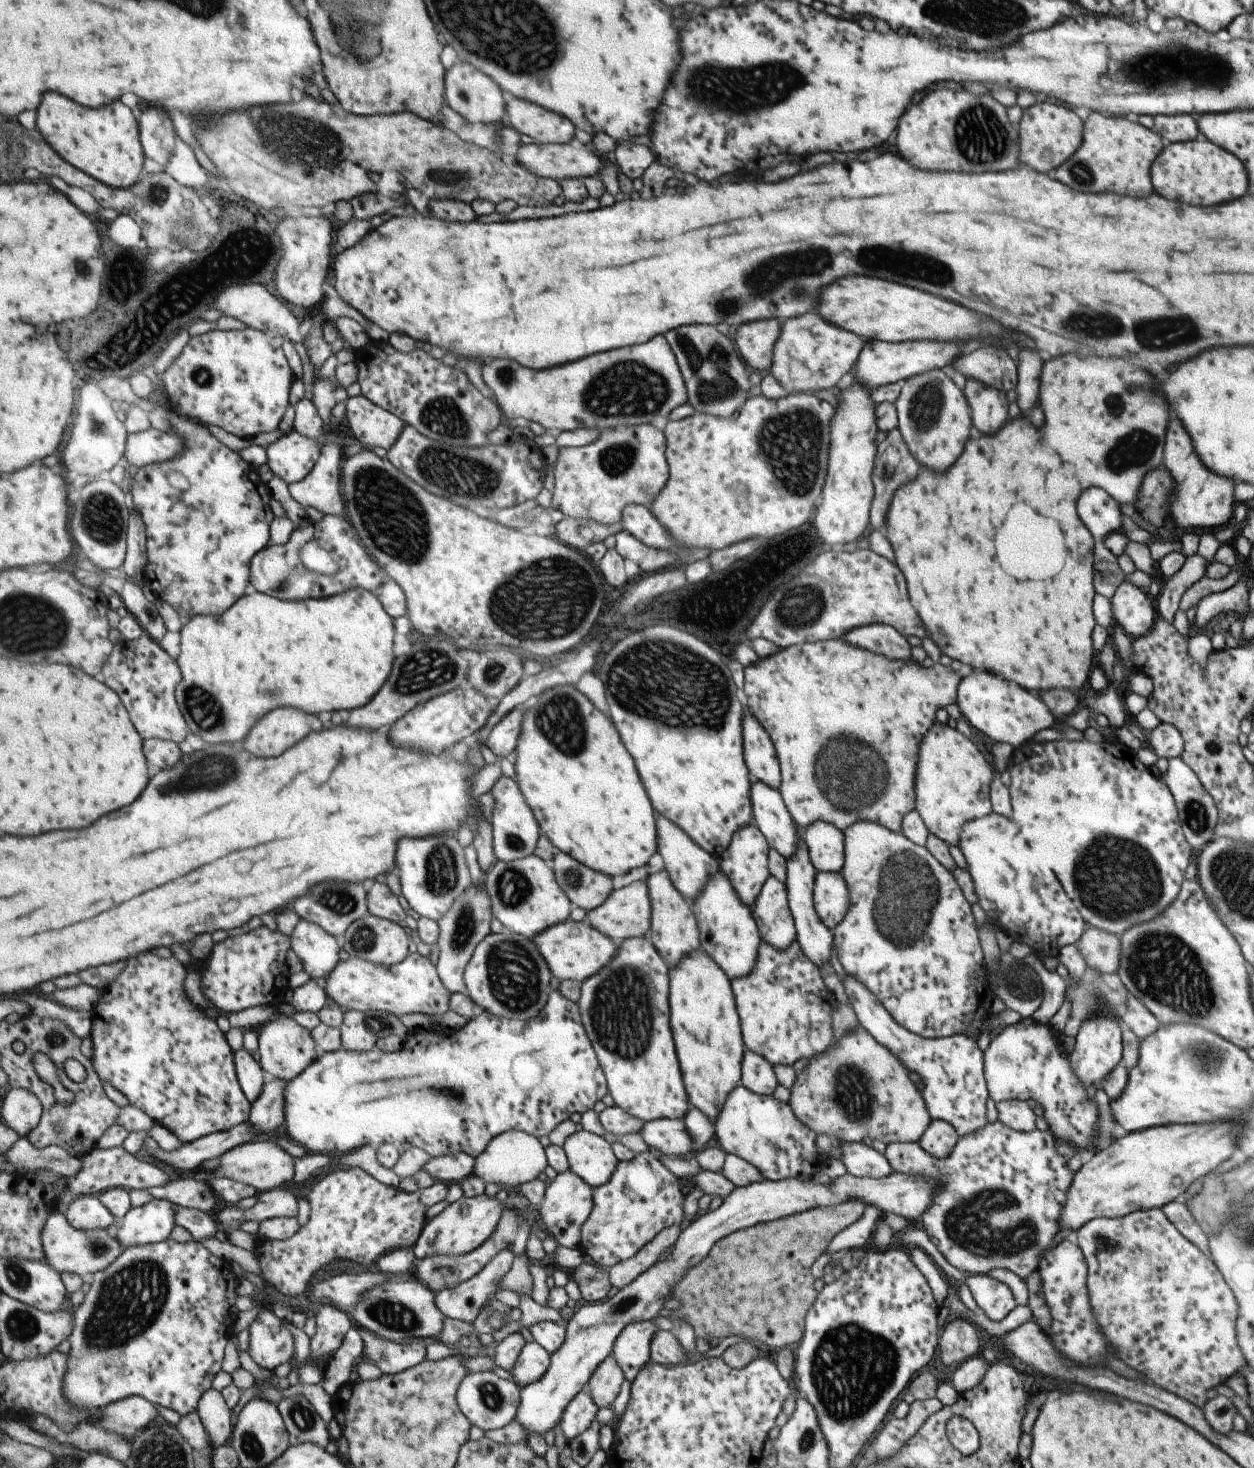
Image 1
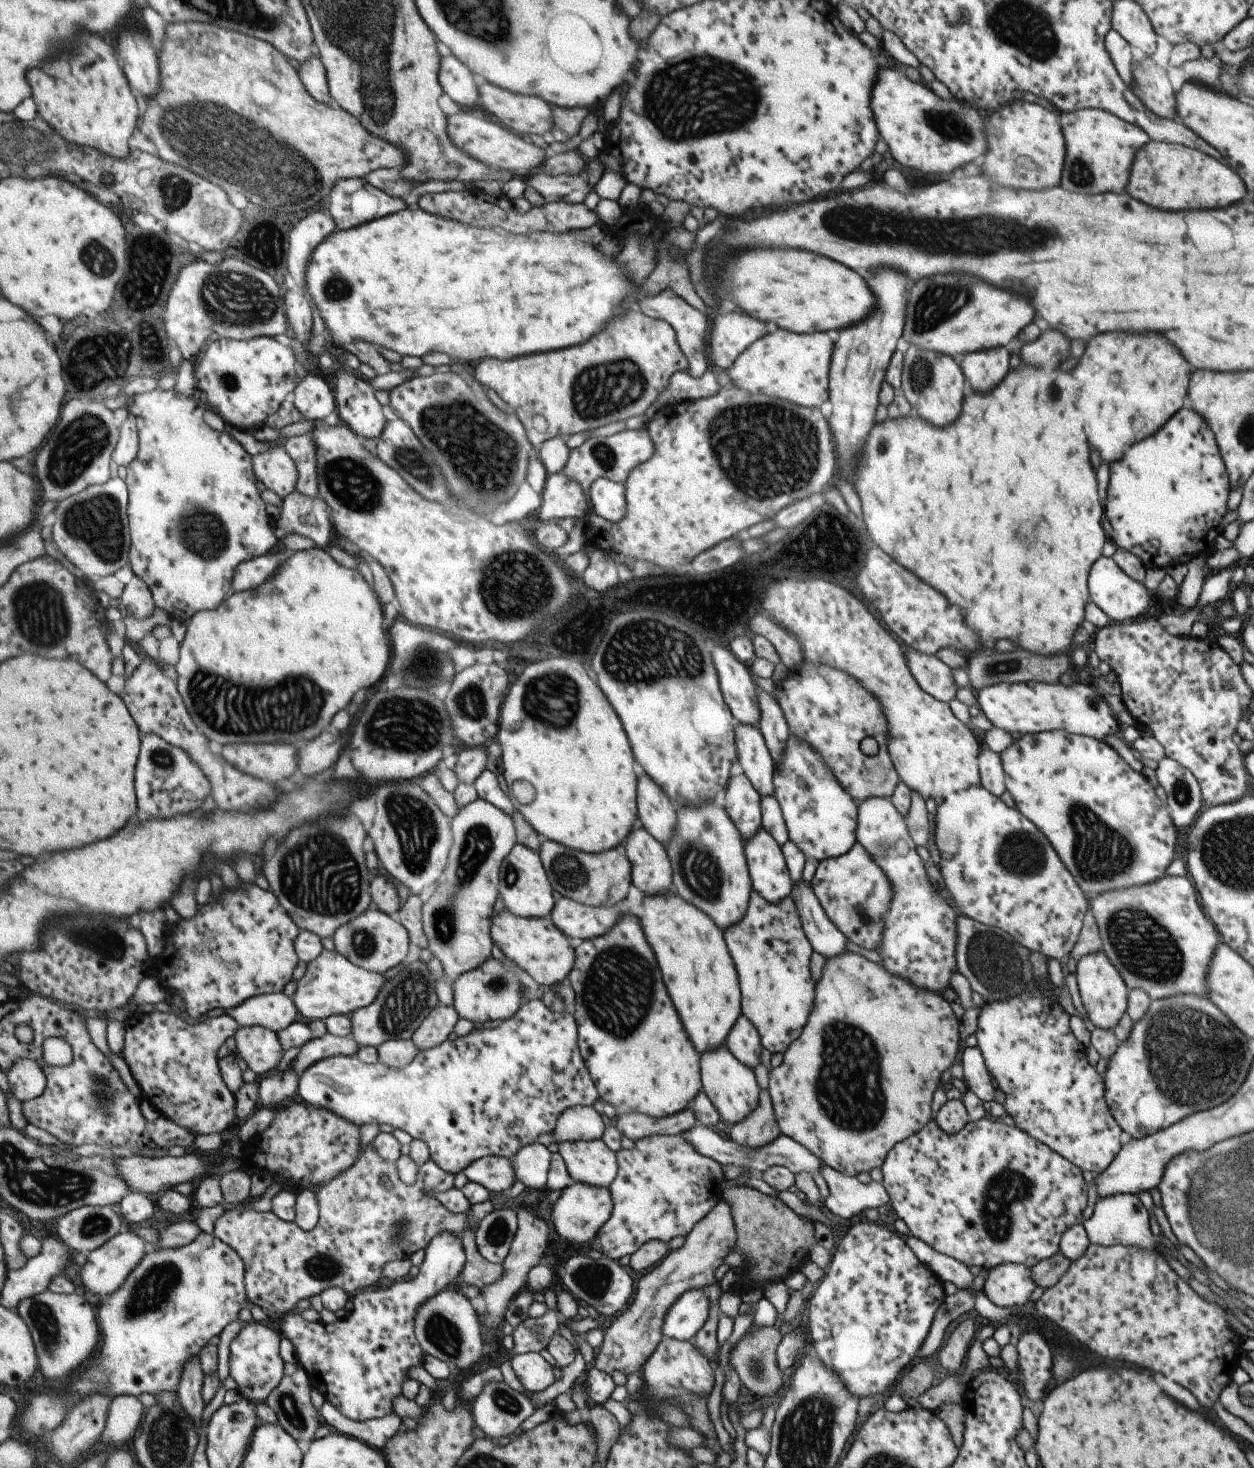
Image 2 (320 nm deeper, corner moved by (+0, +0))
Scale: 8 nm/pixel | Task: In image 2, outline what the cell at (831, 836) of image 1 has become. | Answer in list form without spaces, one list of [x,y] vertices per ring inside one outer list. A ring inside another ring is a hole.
[[[789,730],[780,761],[774,766],[772,787],[788,839],[804,854],[804,858],[818,861],[835,858],[853,846],[856,841],[857,802],[842,789],[820,756]]]

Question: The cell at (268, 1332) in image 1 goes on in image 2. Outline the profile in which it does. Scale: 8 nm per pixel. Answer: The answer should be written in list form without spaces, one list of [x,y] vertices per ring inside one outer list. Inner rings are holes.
[[[253,1321],[251,1324],[244,1324],[242,1331],[230,1346],[230,1376],[237,1384],[243,1398],[255,1403],[265,1403],[269,1395],[281,1384],[286,1375],[286,1362],[281,1358],[281,1336],[267,1324],[261,1321]]]

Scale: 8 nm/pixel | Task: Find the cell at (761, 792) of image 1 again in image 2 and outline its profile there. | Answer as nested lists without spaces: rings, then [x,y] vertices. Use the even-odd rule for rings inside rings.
[[[736,722],[733,733],[736,759],[742,768],[742,773],[753,785],[760,798],[763,795],[773,795],[774,762],[765,746],[758,725],[742,725]]]

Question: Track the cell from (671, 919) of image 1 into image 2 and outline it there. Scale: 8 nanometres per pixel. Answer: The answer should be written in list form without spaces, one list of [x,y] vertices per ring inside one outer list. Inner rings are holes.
[[[642,825],[635,827],[627,838],[625,854],[633,866],[633,884],[645,895],[669,892],[672,870],[667,862],[667,850]]]

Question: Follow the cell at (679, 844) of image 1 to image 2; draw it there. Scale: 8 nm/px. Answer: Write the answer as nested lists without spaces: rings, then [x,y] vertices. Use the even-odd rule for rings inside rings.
[[[643,771],[638,778],[638,805],[641,825],[666,846],[677,829],[675,805],[662,787]]]

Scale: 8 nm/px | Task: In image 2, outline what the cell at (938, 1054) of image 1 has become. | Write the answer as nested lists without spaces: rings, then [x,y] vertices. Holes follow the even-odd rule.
[[[803,879],[793,881],[789,896],[793,899],[804,935],[815,952],[826,959],[846,951],[846,936],[827,918],[810,883]]]

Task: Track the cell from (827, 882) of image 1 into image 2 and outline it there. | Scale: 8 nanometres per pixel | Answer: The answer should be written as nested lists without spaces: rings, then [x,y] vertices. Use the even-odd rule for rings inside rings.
[[[855,841],[841,856],[819,861],[809,883],[823,912],[846,940],[859,948],[877,952],[884,929],[883,914],[888,910],[894,892],[890,880],[872,861],[871,855]]]

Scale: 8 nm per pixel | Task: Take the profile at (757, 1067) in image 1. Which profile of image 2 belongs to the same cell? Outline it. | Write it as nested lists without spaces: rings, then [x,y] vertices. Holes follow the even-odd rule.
[[[740,1014],[731,1026],[724,1045],[742,1065],[748,1066],[751,1070],[760,1062],[762,1046],[759,1033],[743,1014]]]

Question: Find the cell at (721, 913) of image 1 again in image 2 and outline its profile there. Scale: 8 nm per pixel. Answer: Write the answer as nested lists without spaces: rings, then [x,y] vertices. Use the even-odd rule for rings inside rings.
[[[703,801],[702,805],[675,806],[675,810],[677,829],[674,830],[674,836],[670,838],[665,846],[667,856],[669,856],[674,868],[675,892],[683,900],[699,907],[705,914],[709,914],[711,920],[721,930],[725,930],[729,925],[734,925],[739,919],[742,919],[748,903],[749,893],[752,891],[744,857],[743,840],[735,825],[727,816],[725,809],[714,805],[713,801]]]

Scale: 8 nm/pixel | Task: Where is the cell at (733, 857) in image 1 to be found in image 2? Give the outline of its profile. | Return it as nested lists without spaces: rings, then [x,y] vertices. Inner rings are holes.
[[[742,774],[730,776],[724,786],[724,809],[743,842],[760,826],[760,796]]]

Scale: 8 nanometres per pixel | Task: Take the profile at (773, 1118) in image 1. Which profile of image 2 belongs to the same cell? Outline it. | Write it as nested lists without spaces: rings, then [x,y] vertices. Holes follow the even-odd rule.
[[[724,1044],[701,1054],[700,1068],[703,1093],[707,1095],[719,1113],[720,1120],[726,1125],[731,1126],[733,1123],[739,1122],[755,1108],[760,1088],[755,1083],[753,1070],[742,1065]]]

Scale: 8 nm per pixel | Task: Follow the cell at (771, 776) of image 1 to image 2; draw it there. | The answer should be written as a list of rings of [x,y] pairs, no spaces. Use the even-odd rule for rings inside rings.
[[[715,644],[711,651],[718,685],[735,722],[742,725],[757,725],[758,702],[749,666],[742,663],[733,653]]]

